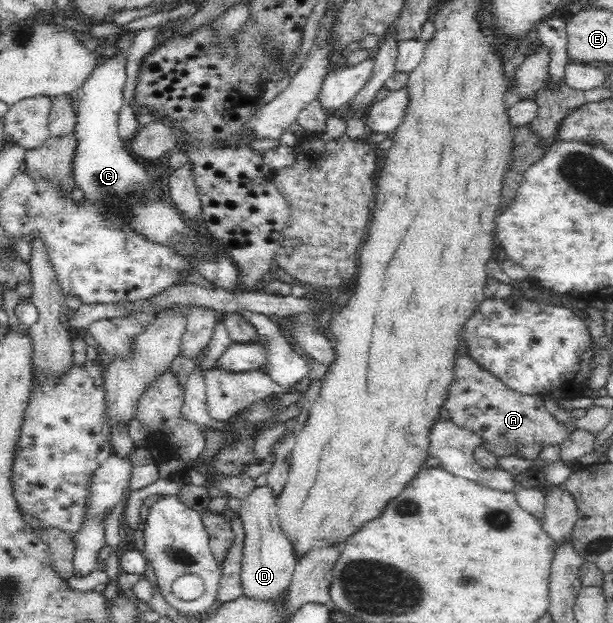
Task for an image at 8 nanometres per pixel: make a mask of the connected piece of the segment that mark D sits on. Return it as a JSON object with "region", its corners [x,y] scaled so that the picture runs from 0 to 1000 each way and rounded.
{"region":[[[436,778],[406,788],[393,803],[395,843],[400,852],[398,880],[392,904],[392,925],[396,952],[413,961],[440,961],[452,965],[458,952],[471,942],[483,909],[478,896],[478,876],[452,839],[452,817],[445,787]]]}

